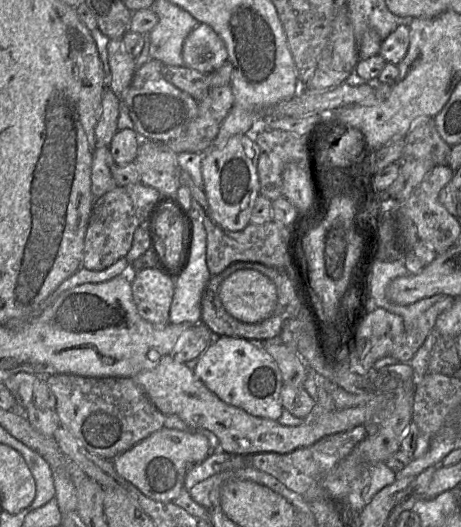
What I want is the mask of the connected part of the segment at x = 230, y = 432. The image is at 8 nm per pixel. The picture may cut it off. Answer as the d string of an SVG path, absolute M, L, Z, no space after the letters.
M172 354L163 356L157 366L151 370L142 371L132 377L133 381L139 385L150 401L164 415L178 416L190 429L207 430L213 433L219 441L219 449L237 455L249 455L255 453L290 453L296 449L313 445L327 435L332 435L352 429L357 425L363 425L372 419L374 414L378 414L385 406L390 397L377 397L370 399L365 404L359 404L354 409L327 410L319 417L305 417L304 422L298 426L284 426L278 421L253 416L241 408L229 405L211 392L201 380L184 363L176 361Z

